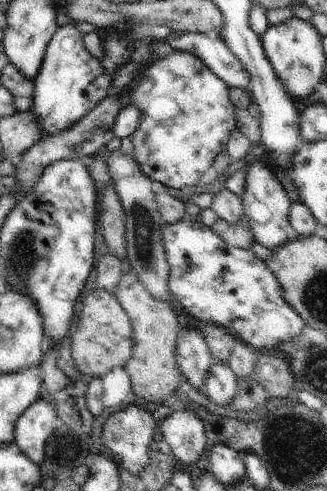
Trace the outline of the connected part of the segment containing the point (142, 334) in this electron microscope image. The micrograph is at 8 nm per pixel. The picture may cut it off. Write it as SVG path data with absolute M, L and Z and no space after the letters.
M132 272L123 274L114 296L132 325L133 353L124 367L131 379L132 391L147 402L161 404L182 384L182 371L176 364L176 339L181 332L177 316L169 303L151 297Z

